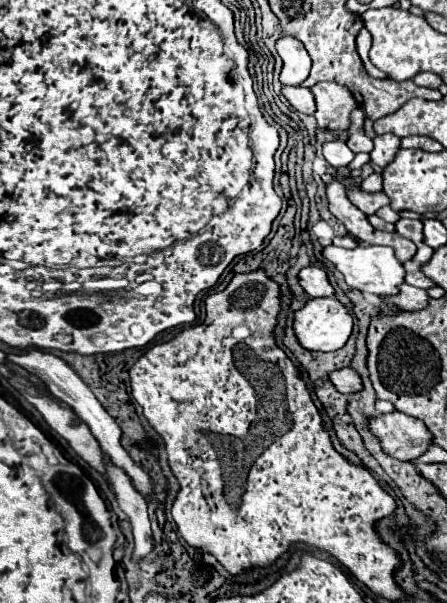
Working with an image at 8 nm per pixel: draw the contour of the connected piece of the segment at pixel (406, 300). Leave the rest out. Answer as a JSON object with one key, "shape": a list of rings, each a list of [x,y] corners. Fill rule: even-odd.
{"shape":[[[408,283],[400,287],[398,295],[392,297],[384,297],[384,305],[382,305],[382,313],[390,313],[390,305],[396,305],[398,309],[410,311],[410,309],[422,309],[428,303],[428,293],[424,289],[416,289],[410,287]]]}

